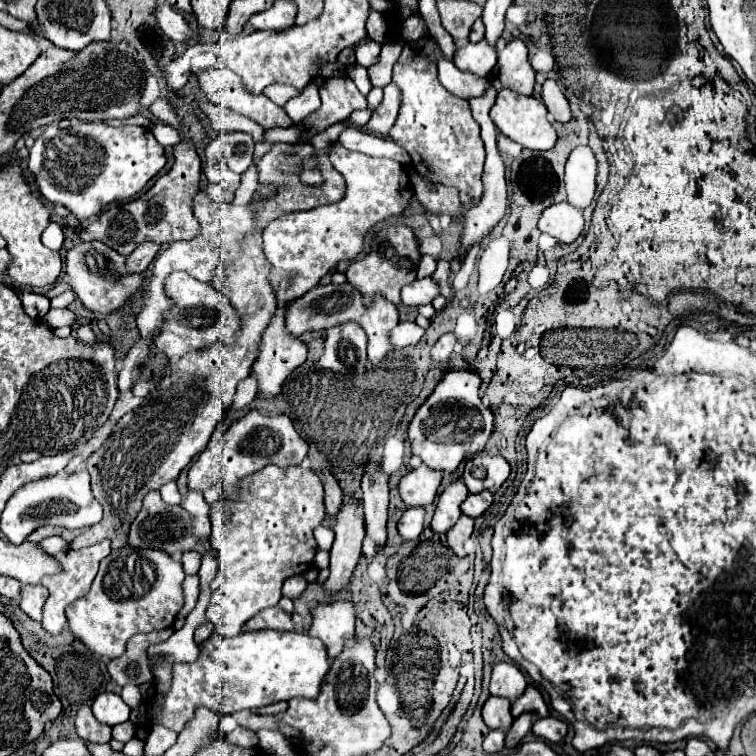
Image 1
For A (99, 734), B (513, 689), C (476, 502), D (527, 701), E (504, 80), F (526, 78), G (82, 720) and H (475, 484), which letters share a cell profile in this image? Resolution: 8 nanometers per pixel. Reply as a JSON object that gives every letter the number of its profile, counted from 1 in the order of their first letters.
{"A":1,"B":2,"C":3,"D":4,"E":5,"F":5,"G":1,"H":6}

